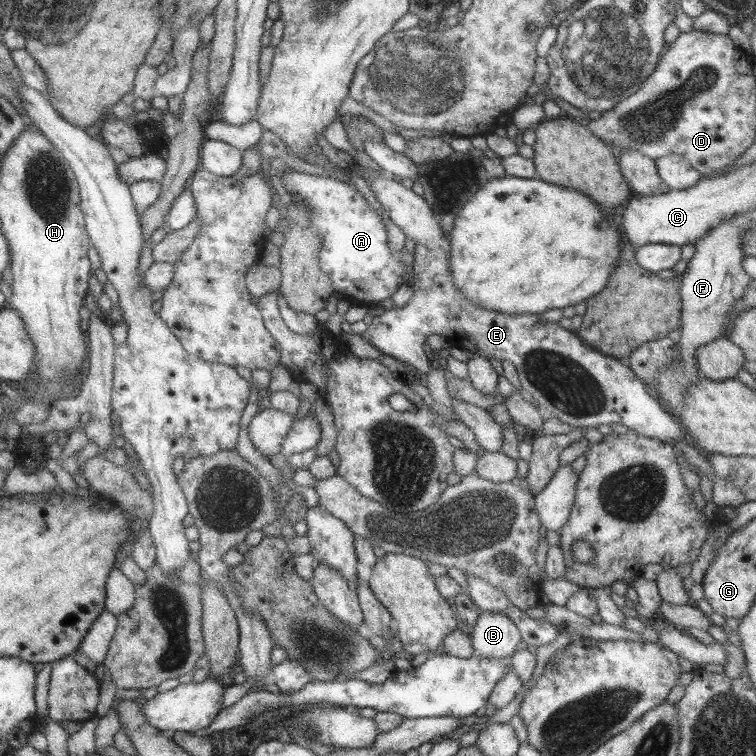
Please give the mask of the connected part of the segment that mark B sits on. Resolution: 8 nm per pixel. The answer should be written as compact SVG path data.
M479 612L470 633L475 653L487 658L511 657L521 642L518 628L511 618L499 612Z

